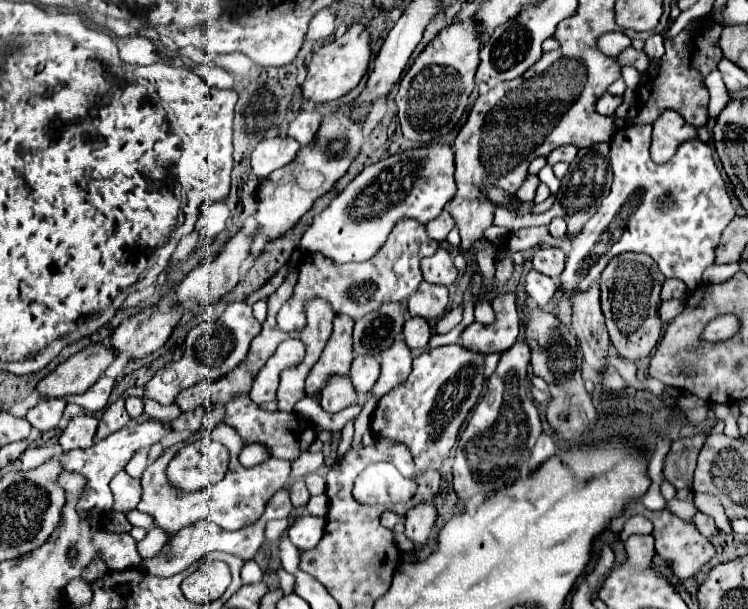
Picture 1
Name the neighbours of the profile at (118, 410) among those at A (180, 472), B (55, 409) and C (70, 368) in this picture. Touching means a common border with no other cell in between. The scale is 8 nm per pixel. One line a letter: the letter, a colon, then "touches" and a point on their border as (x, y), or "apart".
A: apart
B: apart
C: apart

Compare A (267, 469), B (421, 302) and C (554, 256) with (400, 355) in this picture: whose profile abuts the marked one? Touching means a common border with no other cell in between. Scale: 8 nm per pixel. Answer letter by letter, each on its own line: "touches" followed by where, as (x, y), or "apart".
A: apart
B: apart
C: apart

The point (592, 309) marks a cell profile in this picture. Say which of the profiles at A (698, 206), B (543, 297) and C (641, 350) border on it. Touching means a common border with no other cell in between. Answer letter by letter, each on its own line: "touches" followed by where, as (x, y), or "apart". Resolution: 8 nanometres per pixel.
A: touches (579, 292)
B: apart
C: touches (603, 315)

